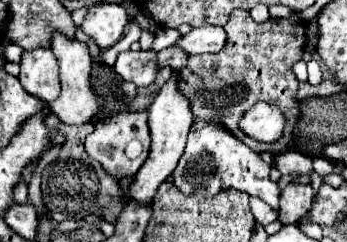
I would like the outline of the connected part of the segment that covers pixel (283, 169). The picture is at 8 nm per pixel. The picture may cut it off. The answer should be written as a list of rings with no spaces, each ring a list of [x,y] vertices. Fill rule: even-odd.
[[[286,151],[276,155],[276,169],[282,175],[310,175],[312,173],[312,157],[302,155],[298,151]]]

